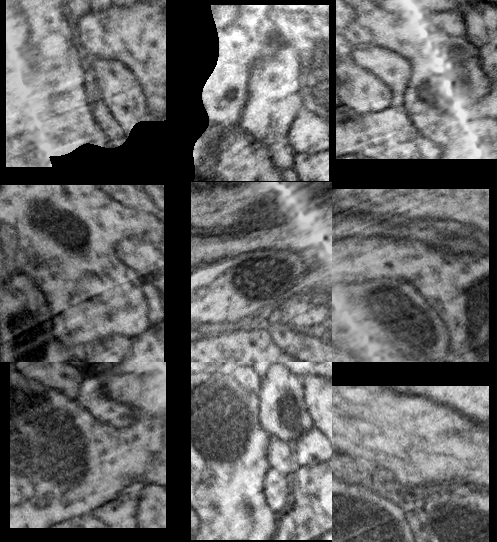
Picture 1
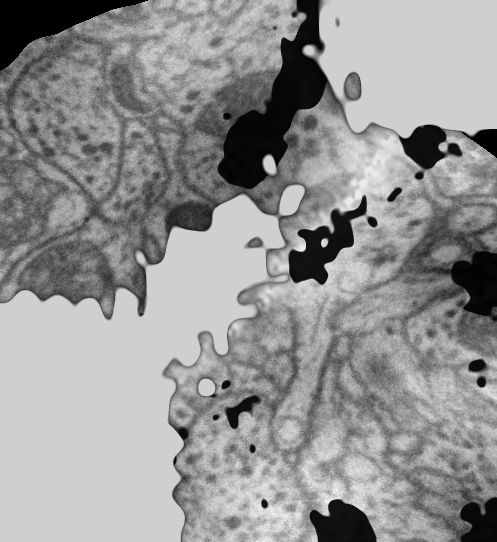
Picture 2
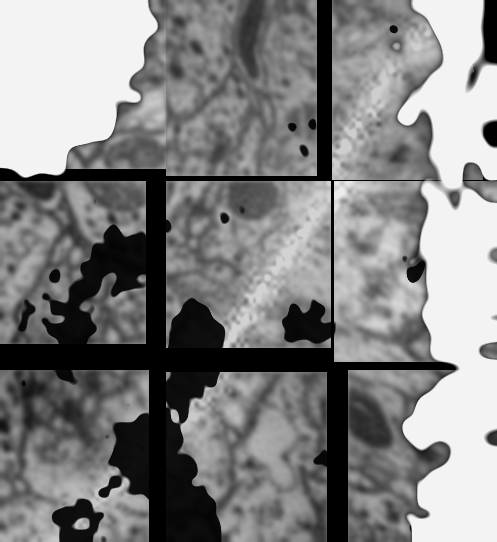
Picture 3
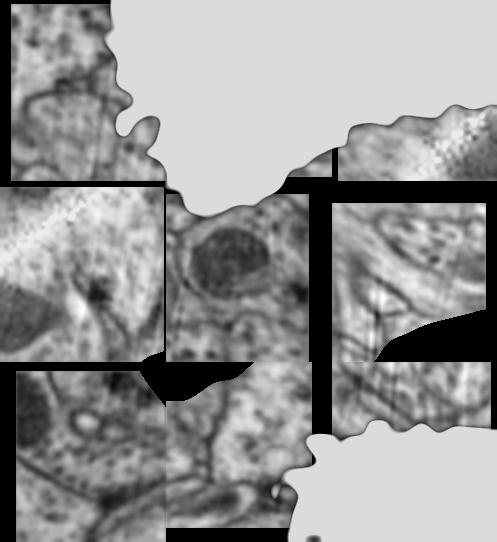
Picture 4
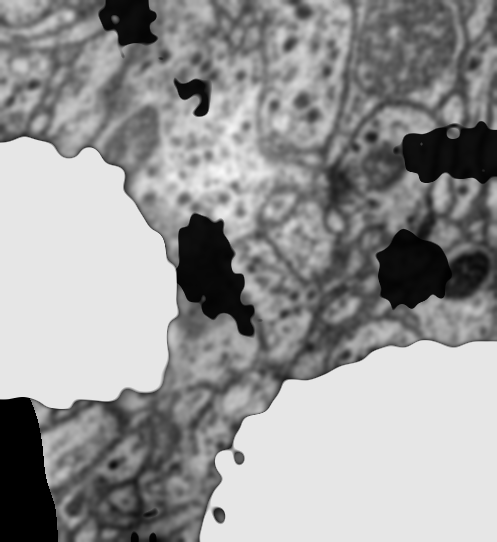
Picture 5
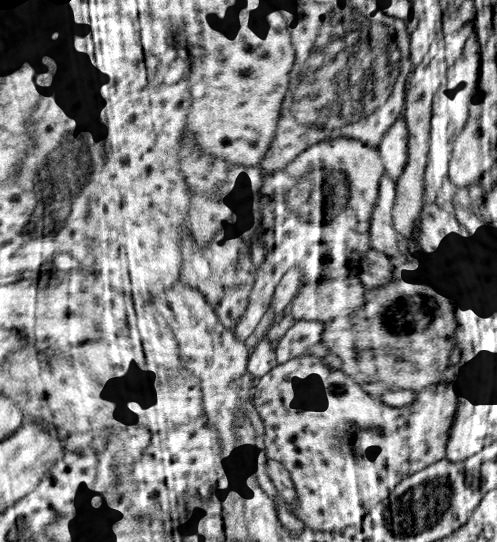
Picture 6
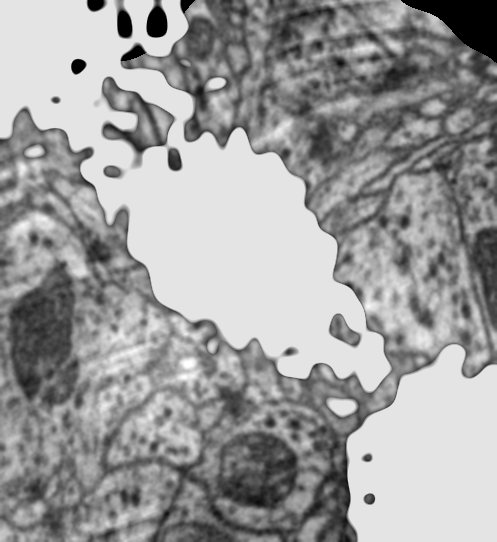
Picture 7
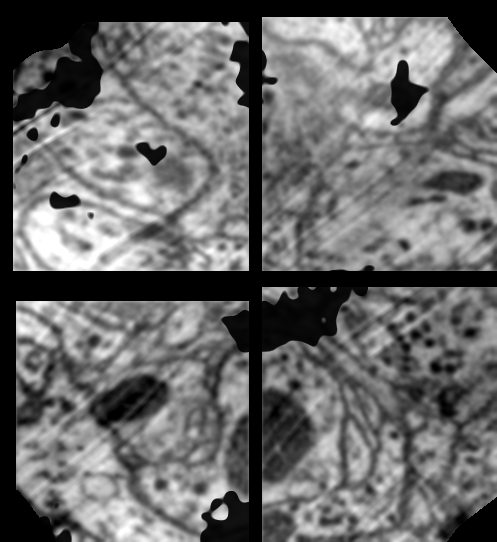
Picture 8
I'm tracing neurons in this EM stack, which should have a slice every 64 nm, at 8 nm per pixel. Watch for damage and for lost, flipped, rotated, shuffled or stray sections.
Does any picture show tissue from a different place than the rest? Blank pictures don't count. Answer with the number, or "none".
1

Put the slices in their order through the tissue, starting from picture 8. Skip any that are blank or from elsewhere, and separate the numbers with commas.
8, 5, 6, 7, 4, 2, 3

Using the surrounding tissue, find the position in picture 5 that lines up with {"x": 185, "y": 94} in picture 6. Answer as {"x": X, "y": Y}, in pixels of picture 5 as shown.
{"x": 260, "y": 67}

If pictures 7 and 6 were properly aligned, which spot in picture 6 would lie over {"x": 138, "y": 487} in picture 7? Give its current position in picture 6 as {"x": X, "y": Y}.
{"x": 225, "y": 124}

